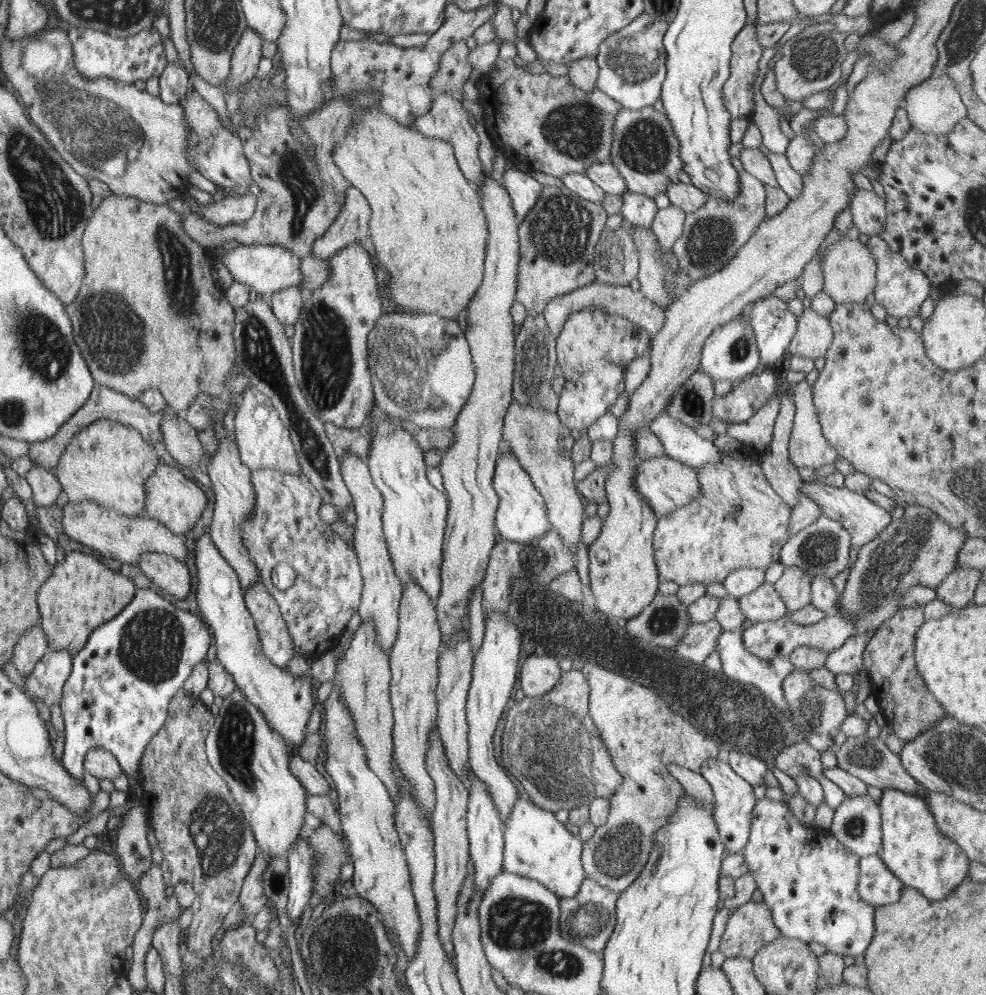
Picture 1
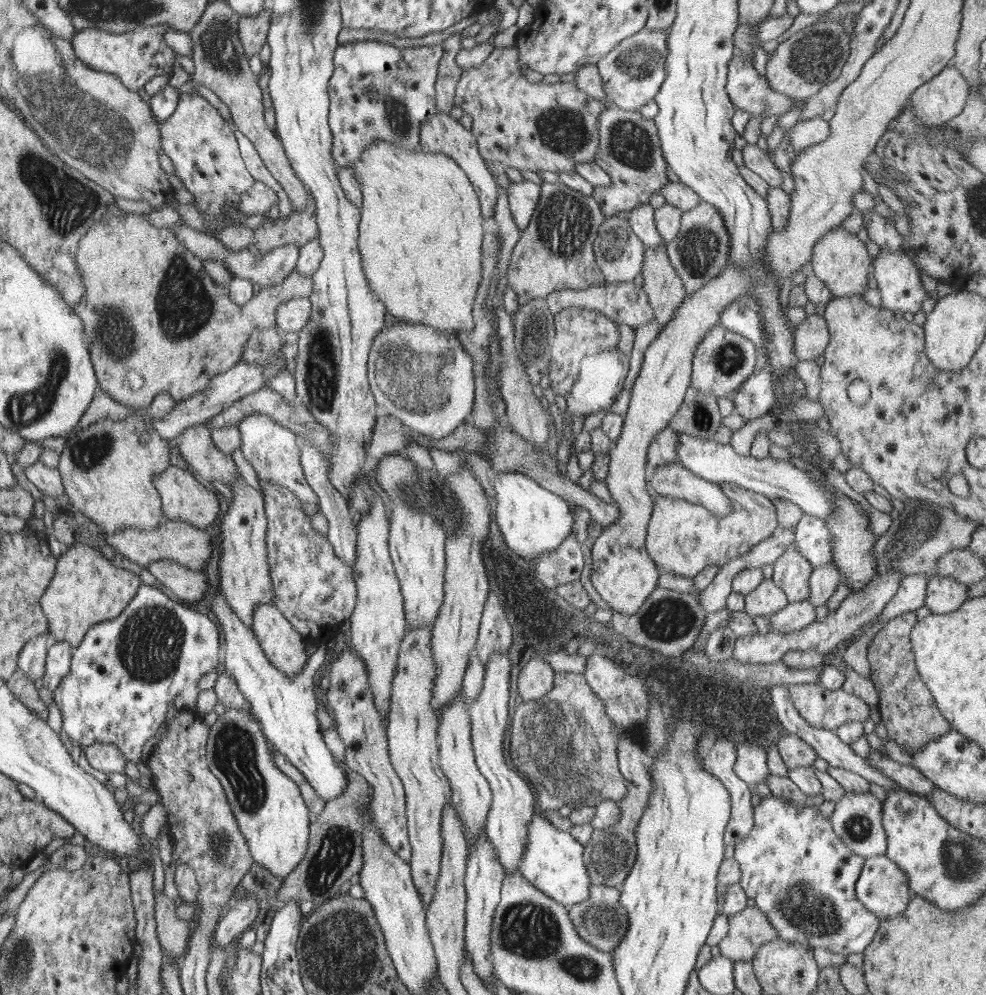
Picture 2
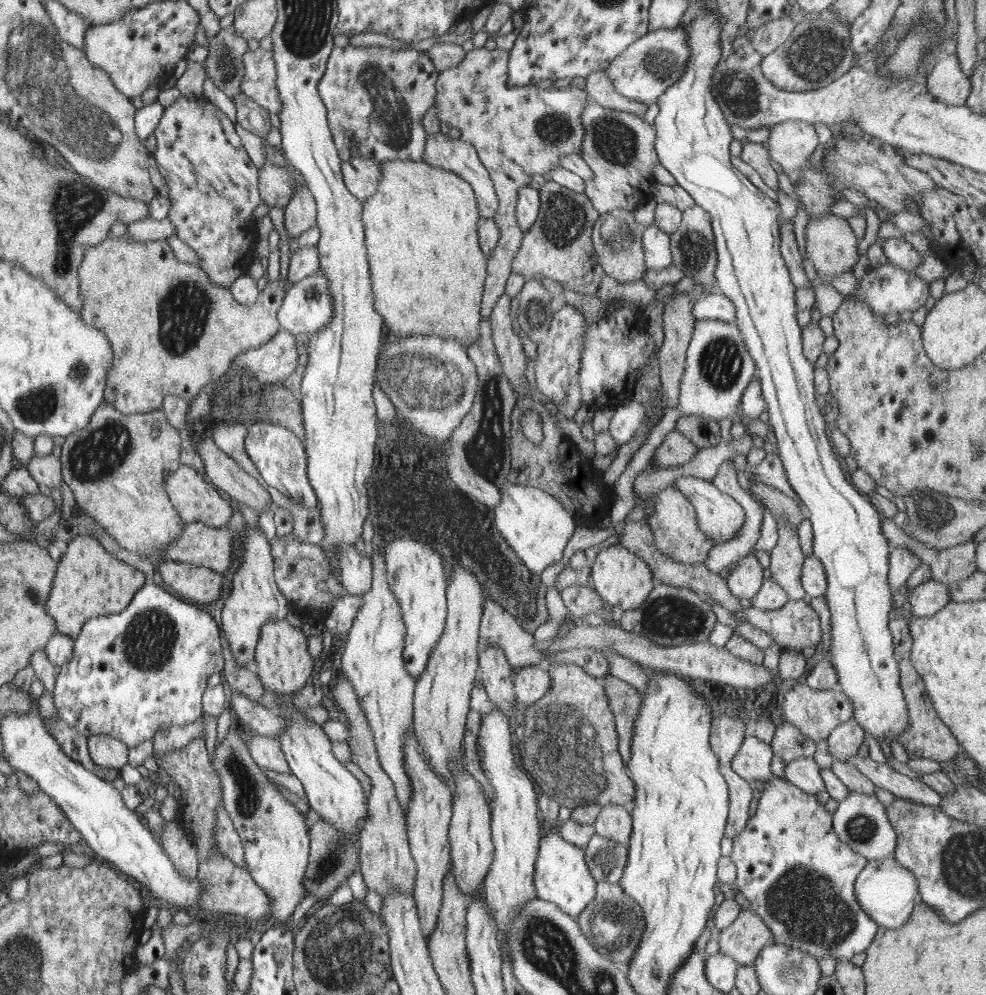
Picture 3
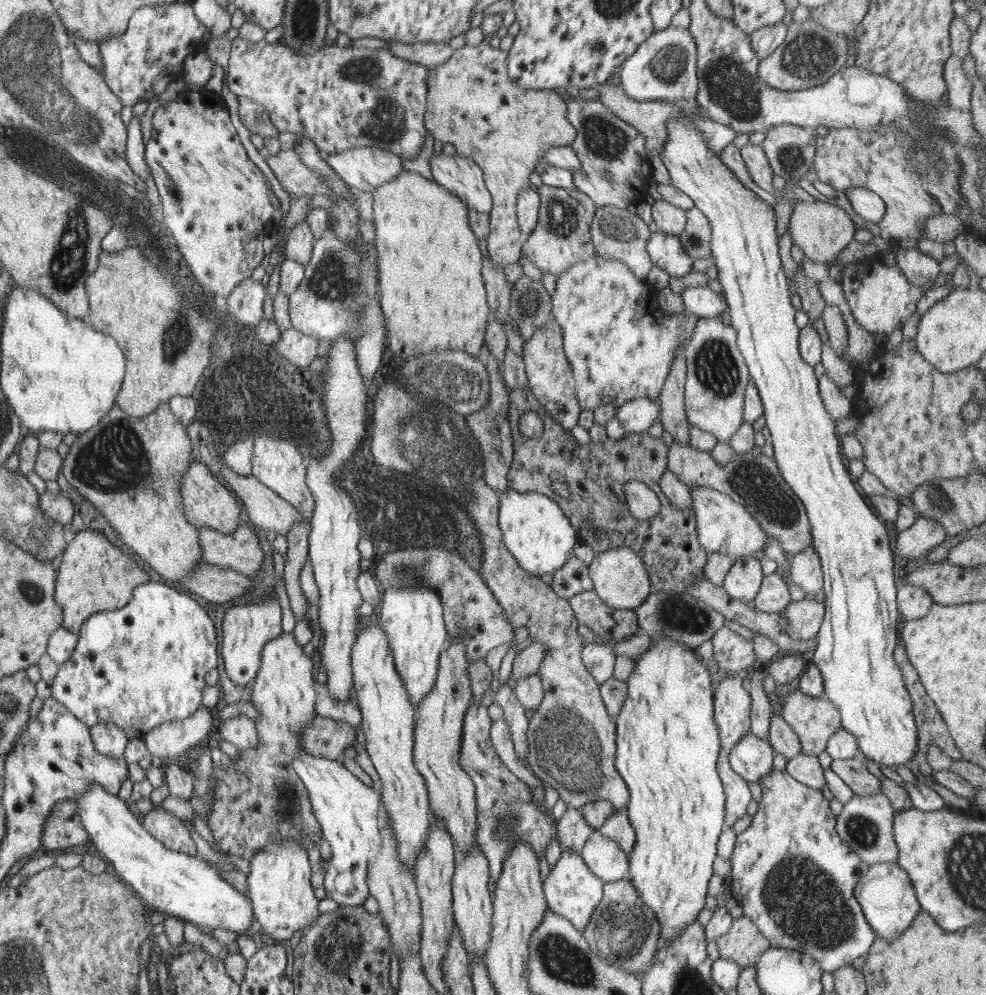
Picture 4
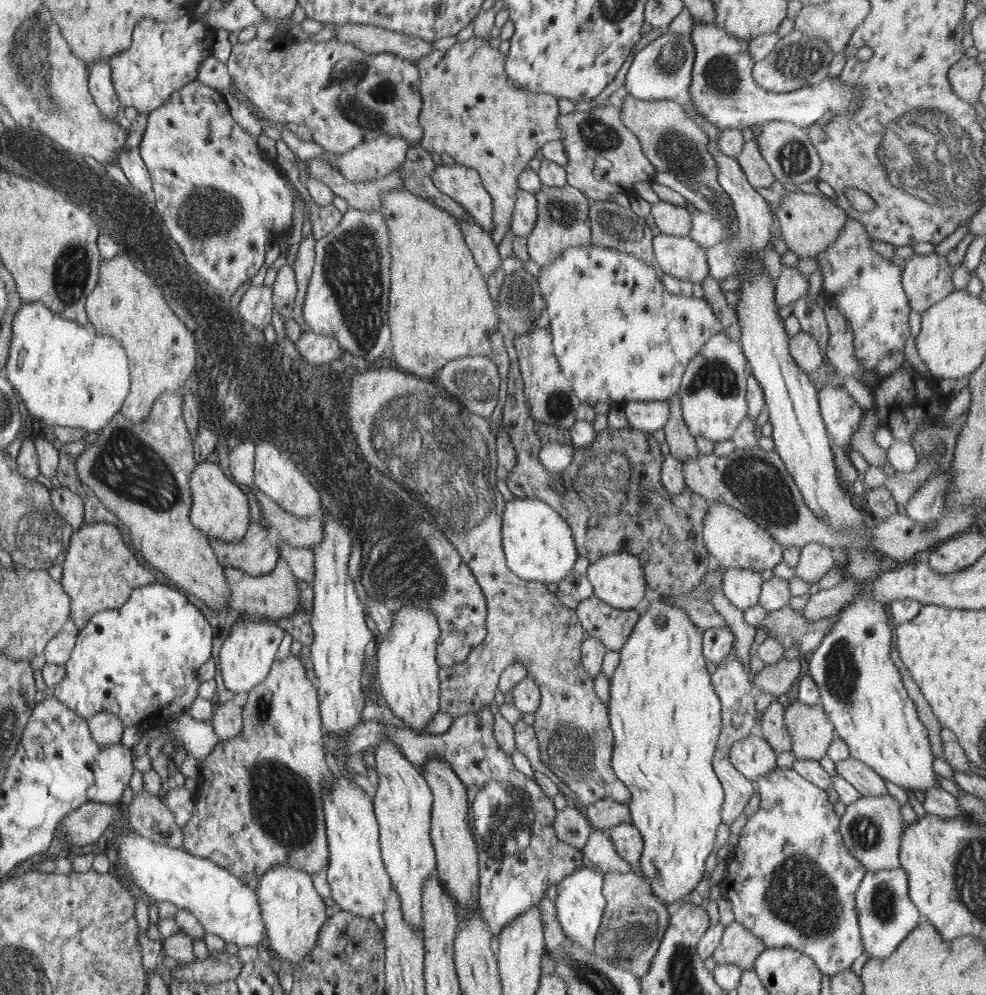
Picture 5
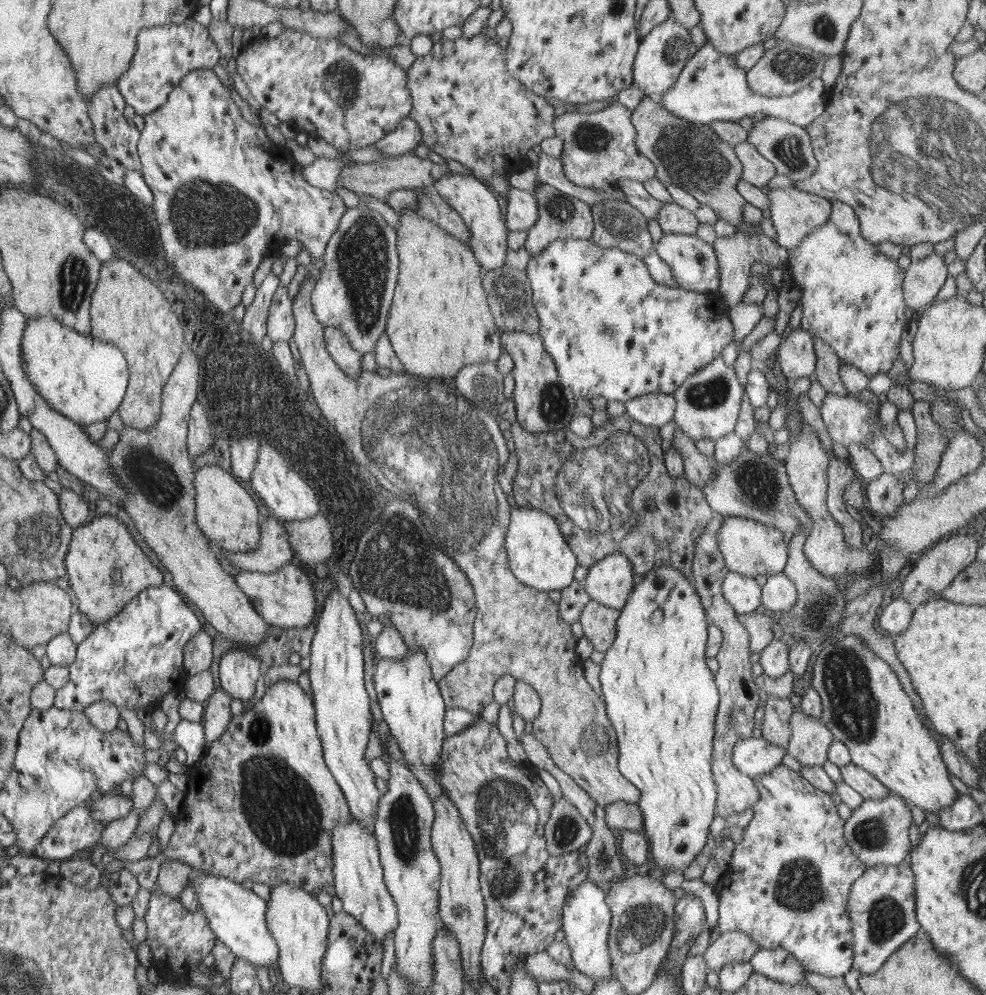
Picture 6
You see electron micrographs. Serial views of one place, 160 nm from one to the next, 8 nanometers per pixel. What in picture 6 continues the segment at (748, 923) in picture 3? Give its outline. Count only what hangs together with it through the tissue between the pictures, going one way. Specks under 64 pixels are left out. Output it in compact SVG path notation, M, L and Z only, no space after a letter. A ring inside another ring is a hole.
M727 931L709 943L702 954L706 966L716 974L730 963L747 963L759 947L745 933Z

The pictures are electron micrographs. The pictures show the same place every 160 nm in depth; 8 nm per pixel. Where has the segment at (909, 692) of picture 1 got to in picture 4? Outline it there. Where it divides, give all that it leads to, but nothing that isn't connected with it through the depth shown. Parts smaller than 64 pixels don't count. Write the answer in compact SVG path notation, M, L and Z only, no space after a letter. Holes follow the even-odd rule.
M904 646L895 647L892 657L902 674L902 681L912 704L918 742L915 756L919 760L924 759L928 746L933 745L938 746L953 761L962 760L960 750L950 737L946 724L939 716L937 709L931 704L931 699L923 692L923 686L917 680L917 674L908 661Z

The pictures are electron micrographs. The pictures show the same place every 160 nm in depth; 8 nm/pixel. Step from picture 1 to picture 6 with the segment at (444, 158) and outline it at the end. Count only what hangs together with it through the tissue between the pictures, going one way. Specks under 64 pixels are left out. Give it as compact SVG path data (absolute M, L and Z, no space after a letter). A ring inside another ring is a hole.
M404 208L398 215L396 246L398 277L392 294L390 317L385 334L405 372L417 377L452 378L466 364L494 363L503 348L481 286L483 271L468 245L447 234L439 225Z

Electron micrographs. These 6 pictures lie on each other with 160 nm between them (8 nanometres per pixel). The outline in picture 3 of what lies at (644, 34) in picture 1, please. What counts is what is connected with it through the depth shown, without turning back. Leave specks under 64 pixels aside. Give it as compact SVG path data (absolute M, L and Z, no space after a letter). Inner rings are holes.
M682 28L651 30L635 40L626 50L619 53L607 68L606 76L621 96L641 104L653 104L669 86L679 82L687 64L689 45L687 33Z

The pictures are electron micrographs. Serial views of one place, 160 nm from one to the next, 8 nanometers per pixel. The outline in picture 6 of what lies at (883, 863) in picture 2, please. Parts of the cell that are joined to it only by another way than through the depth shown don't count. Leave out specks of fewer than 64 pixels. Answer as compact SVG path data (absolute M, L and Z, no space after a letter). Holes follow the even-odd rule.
M906 862L897 866L875 865L866 867L863 874L851 884L846 898L846 915L851 923L852 956L851 969L857 970L860 975L874 974L886 962L891 953L894 953L904 942L920 929L914 915L913 886L914 878L910 865Z

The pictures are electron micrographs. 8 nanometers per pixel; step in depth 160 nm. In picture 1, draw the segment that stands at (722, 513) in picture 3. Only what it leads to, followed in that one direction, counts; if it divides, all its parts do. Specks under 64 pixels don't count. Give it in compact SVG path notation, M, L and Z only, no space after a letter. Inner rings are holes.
M667 456L638 460L635 476L635 491L647 501L655 517L663 517L675 509L687 505L699 496L699 480L696 471Z

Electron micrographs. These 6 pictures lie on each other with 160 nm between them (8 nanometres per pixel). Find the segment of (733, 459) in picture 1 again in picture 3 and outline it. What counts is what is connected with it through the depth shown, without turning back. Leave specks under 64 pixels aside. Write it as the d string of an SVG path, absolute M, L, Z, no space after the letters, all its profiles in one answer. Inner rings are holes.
M673 486L659 491L653 498L655 511L647 517L647 526L652 532L655 549L665 555L666 558L679 563L703 564L714 544L699 531L697 517L690 502Z

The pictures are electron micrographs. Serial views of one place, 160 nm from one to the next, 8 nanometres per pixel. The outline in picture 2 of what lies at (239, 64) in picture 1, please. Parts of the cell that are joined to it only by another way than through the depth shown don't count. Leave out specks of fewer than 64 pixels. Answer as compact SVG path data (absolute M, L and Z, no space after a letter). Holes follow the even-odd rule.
M269 5L263 6L263 11L255 17L242 17L238 21L238 39L245 48L246 58L257 55L266 42L269 33L271 10Z

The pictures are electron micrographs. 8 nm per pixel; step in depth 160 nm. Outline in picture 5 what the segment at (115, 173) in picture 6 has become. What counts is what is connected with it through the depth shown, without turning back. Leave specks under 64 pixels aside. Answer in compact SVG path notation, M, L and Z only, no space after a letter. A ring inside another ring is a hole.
M95 62L89 65L89 91L93 96L94 102L102 112L103 118L116 121L115 112L121 108L117 95L113 90L110 76L110 67L106 62Z

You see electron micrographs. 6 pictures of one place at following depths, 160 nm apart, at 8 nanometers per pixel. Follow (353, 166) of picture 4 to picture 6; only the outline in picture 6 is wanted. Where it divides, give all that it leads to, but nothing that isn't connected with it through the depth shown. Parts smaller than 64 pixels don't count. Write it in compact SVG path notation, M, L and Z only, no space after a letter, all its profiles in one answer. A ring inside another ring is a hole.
M408 116L399 121L397 128L393 129L374 146L382 157L397 157L400 154L411 153L420 144L421 132L418 124Z

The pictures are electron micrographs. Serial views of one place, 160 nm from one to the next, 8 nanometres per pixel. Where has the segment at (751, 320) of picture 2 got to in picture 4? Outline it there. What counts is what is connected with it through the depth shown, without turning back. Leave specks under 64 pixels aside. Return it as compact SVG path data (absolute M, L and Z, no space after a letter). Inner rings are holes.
M691 287L682 290L682 304L689 308L691 314L698 318L717 317L726 310L726 301L722 294L709 290L707 287L699 287L693 290Z

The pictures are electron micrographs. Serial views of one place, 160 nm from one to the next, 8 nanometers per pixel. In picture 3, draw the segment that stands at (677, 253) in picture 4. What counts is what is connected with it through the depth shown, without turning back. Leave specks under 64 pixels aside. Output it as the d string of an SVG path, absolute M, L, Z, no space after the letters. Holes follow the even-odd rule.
M653 223L643 228L640 243L647 269L661 270L672 264L669 241L669 235L659 230Z

